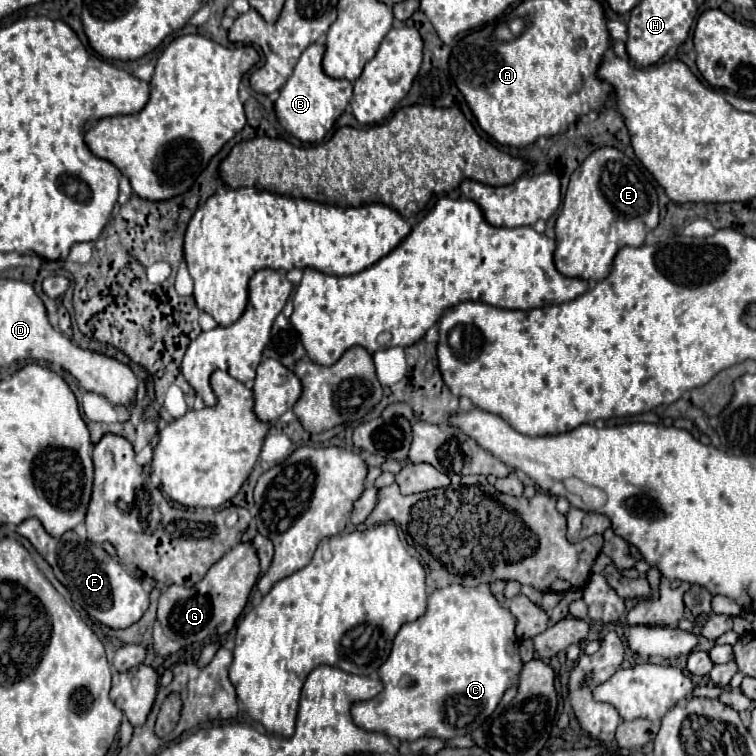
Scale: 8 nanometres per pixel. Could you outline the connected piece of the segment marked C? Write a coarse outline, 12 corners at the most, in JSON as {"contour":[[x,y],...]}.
{"contour":[[452,584],[398,630],[354,722],[472,734],[518,684],[516,618]]}

